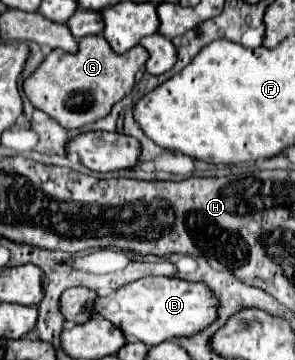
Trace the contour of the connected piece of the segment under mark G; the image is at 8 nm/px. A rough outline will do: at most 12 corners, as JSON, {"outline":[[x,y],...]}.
{"outline":[[102,34],[52,50],[22,88],[62,128],[108,116],[148,52]]}

